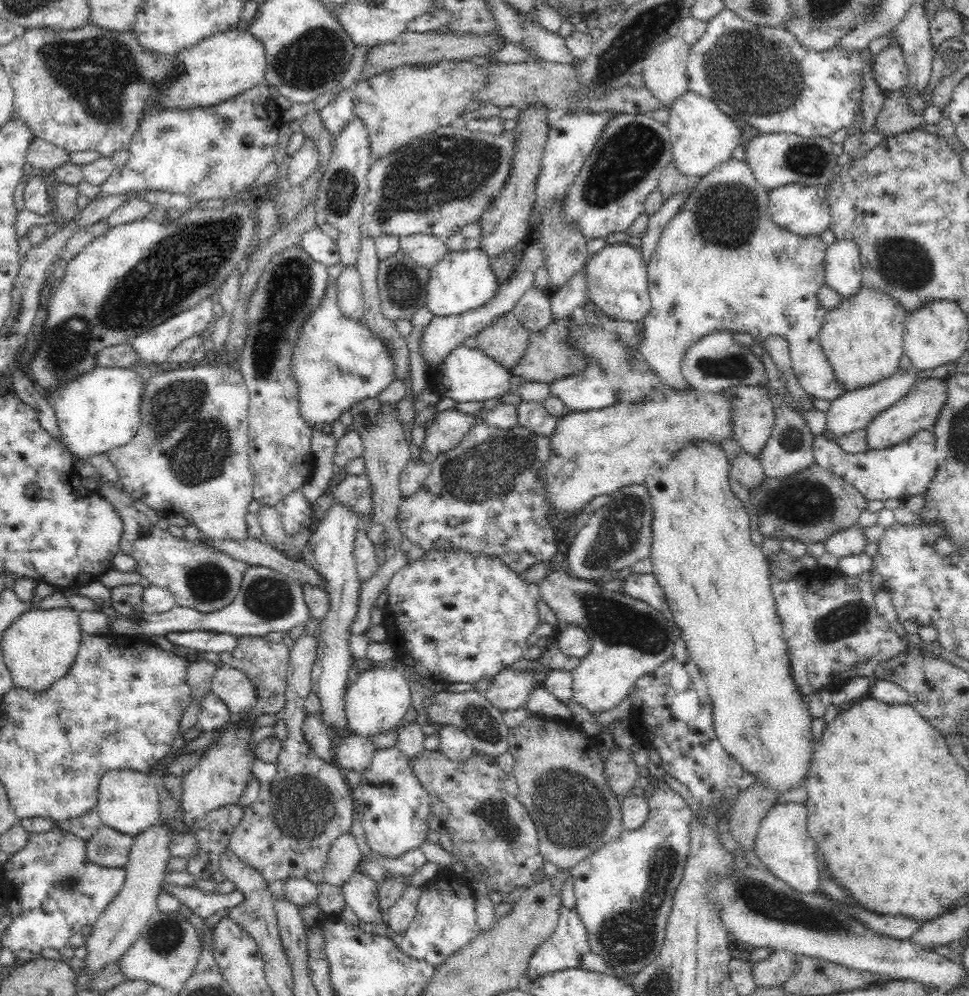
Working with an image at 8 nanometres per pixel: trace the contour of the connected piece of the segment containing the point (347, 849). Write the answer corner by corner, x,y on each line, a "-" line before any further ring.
350,832
342,834
332,842
325,864
325,881
332,886
340,886
352,876
362,859
360,848

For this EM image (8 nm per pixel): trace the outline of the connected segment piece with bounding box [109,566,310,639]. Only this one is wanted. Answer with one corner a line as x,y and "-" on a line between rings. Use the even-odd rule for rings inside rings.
250,566
243,576
242,588
239,594
228,606
220,610
203,613
196,609
182,606
163,613
144,613
141,617
126,617
118,613
114,620
110,619
110,633
120,636
152,636
156,639
167,632
212,631
226,632
236,636
266,636
269,632
288,633
295,626
305,624
310,613
302,586
296,580
289,578
266,566

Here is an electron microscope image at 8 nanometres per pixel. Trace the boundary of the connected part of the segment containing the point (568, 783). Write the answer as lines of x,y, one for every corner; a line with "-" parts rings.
528,716
522,724
516,726
516,728
510,728
508,735
508,750
512,753
514,759
513,776
515,776
519,791
516,796
517,801
520,802
526,810
531,814
532,820
536,825
538,833
539,849
541,855
545,858
545,862
551,862
560,869
571,869
576,866
580,861
583,861
587,856
590,856
593,852
596,852
599,848
602,848
607,842
612,842
615,838
620,836
623,831
622,826
622,811
620,805
622,800
617,798
617,795
608,787
606,783
606,775
604,774
605,762
600,757
600,748
598,748
598,737
590,737
586,733
580,732
580,730
572,730
572,728
566,728
566,724
560,724
560,722
550,722
550,720
542,720
542,718
536,718
536,716

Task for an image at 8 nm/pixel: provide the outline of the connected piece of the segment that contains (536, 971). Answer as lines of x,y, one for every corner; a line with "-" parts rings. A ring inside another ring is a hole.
560,904
560,916
558,916
558,924
556,930
552,932
552,936
548,936
546,940
532,954
526,970
526,977
529,980
535,979
538,975
545,975
560,969
579,967
579,958
591,948
588,946
588,935
586,927
581,923
575,908
567,909

